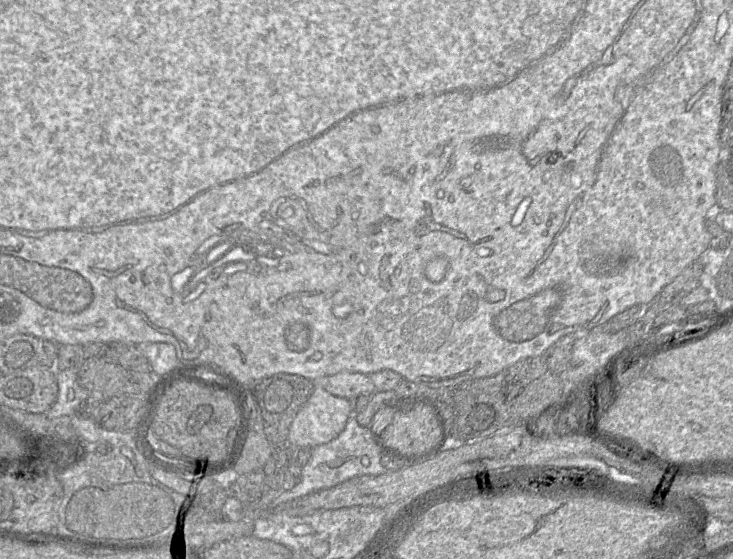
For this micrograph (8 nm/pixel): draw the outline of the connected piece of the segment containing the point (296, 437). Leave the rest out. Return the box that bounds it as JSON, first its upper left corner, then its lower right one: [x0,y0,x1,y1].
[289,387,353,447]

